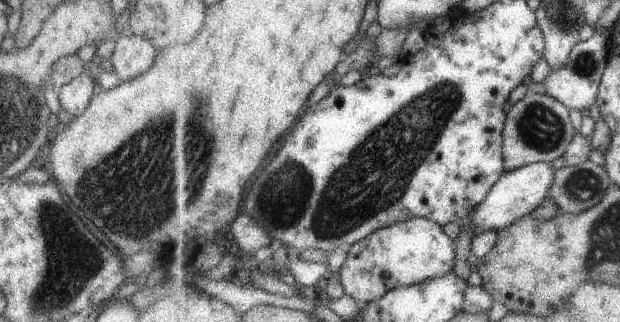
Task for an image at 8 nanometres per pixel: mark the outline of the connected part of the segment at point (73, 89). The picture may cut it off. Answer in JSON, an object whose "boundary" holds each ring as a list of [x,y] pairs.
{"boundary":[[[87,73],[78,75],[57,91],[62,110],[71,114],[73,118],[79,117],[88,109],[88,105],[94,96],[94,89],[92,75]]]}

